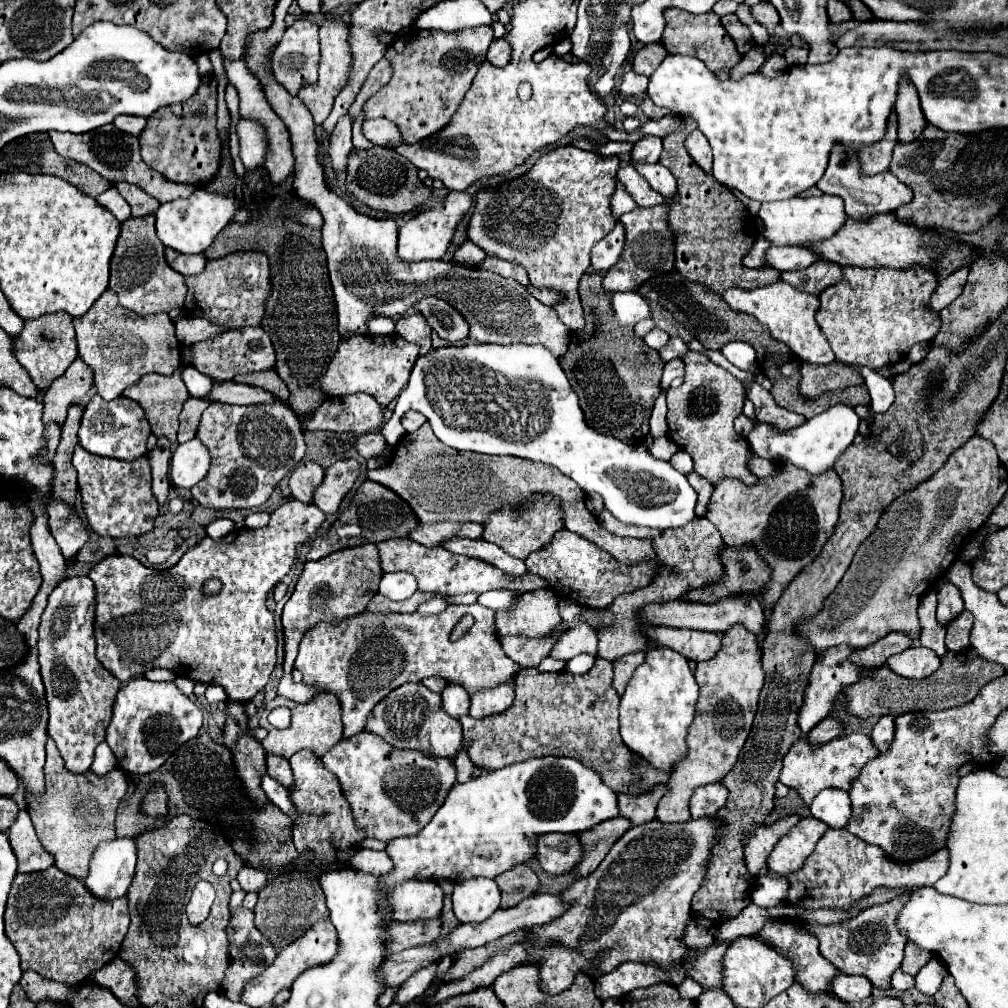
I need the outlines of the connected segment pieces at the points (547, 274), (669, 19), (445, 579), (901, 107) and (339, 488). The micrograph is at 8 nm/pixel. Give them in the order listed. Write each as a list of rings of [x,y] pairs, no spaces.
[[[558,146],[542,154],[524,176],[502,182],[498,188],[480,188],[474,196],[468,238],[486,254],[524,266],[530,286],[562,292],[562,304],[554,310],[570,330],[584,326],[578,282],[590,266],[590,250],[616,224],[610,200],[616,192],[618,168],[618,156]]]
[[[670,8],[664,12],[666,18],[666,30],[662,34],[662,46],[668,50],[668,54],[686,54],[686,56],[698,56],[706,62],[706,66],[712,72],[718,72],[720,68],[732,68],[740,62],[740,54],[736,50],[734,40],[728,36],[724,26],[720,24],[720,16],[714,12],[706,14],[690,14],[678,8]]]
[[[410,538],[386,540],[386,542],[378,544],[378,552],[380,552],[382,572],[410,572],[418,582],[418,590],[428,592],[428,594],[458,596],[458,594],[468,594],[468,592],[482,594],[482,592],[498,590],[498,588],[510,588],[510,590],[514,588],[516,592],[530,592],[530,590],[546,588],[546,582],[538,576],[526,574],[522,578],[508,580],[506,574],[502,574],[498,568],[494,568],[482,560],[458,556],[444,548],[424,548],[422,544],[418,544]]]
[[[902,76],[898,84],[896,98],[896,114],[898,114],[898,140],[910,142],[920,136],[926,126],[926,120],[920,112],[920,100],[916,88],[910,84],[908,76]]]
[[[338,460],[326,470],[322,486],[314,492],[314,504],[324,514],[336,514],[344,496],[350,492],[360,474],[362,468],[356,460]]]

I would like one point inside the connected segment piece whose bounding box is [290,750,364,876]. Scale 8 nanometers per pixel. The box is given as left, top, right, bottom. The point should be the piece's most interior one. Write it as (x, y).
(328, 828)

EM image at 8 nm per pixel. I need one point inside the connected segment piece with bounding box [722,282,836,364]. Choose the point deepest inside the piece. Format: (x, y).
(790, 315)

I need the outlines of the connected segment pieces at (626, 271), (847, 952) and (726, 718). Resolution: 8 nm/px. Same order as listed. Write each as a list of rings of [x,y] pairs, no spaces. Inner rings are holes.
[[[666,204],[650,208],[634,208],[626,212],[620,222],[626,226],[626,246],[620,260],[604,274],[602,288],[606,292],[636,290],[644,280],[658,272],[668,272],[674,266],[674,240],[668,230],[668,208]]]
[[[900,896],[896,902],[886,902],[880,906],[866,908],[856,918],[842,924],[832,924],[832,926],[806,924],[806,928],[820,940],[820,954],[826,960],[830,960],[842,974],[860,974],[866,976],[874,986],[888,988],[892,972],[900,968],[904,958],[906,938],[898,934],[894,920],[906,898],[908,896]]]
[[[736,626],[724,634],[720,652],[714,658],[704,660],[696,666],[694,676],[700,686],[700,698],[696,704],[694,722],[688,728],[686,736],[688,752],[672,770],[666,796],[662,796],[662,800],[658,802],[656,818],[660,822],[690,820],[688,802],[694,790],[710,782],[720,782],[722,776],[726,776],[736,764],[738,754],[744,748],[744,742],[750,734],[752,720],[756,714],[758,694],[764,684],[760,656],[762,652],[758,646],[758,636],[754,636],[742,626]]]

